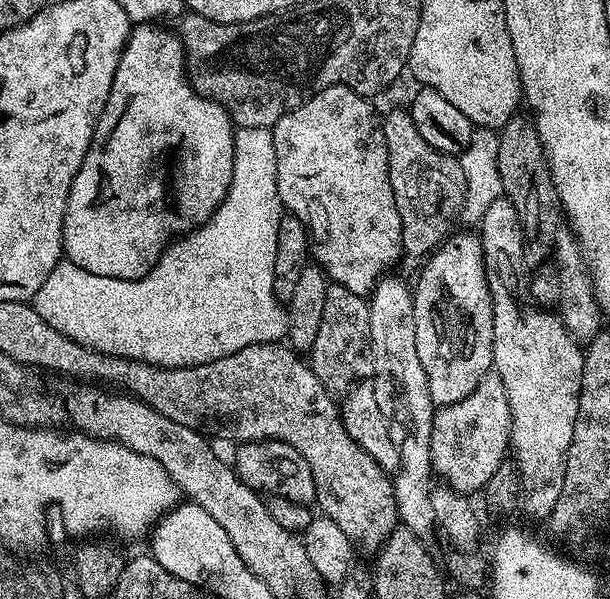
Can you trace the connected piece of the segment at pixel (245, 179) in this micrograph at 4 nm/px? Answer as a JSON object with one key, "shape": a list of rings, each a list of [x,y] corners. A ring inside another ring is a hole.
{"shape":[[[245,127],[235,130],[235,154],[233,155],[233,179],[227,188],[227,194],[217,211],[204,225],[194,229],[192,233],[180,236],[167,246],[167,250],[157,259],[157,263],[141,279],[117,279],[105,275],[93,275],[93,271],[85,271],[66,259],[49,271],[49,279],[41,283],[35,293],[33,304],[37,315],[49,323],[61,335],[73,339],[86,349],[101,351],[105,355],[124,357],[133,361],[143,361],[146,365],[160,365],[162,369],[180,369],[213,363],[217,359],[225,359],[225,355],[233,355],[241,351],[241,347],[249,347],[266,341],[282,342],[287,336],[287,310],[284,302],[277,299],[273,291],[273,259],[277,259],[277,223],[284,215],[284,207],[277,191],[277,151],[273,151],[273,135],[271,129],[265,127]]]}

